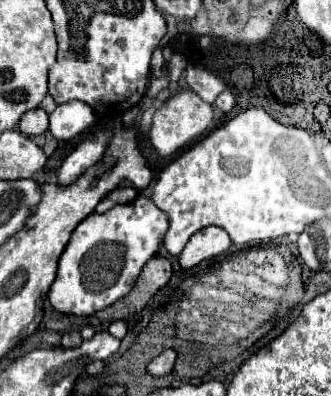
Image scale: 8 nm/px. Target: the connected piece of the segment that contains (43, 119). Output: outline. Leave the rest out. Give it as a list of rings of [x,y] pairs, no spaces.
[[[41,107],[27,111],[19,121],[19,131],[29,137],[45,133],[47,127],[49,127],[49,115]]]

